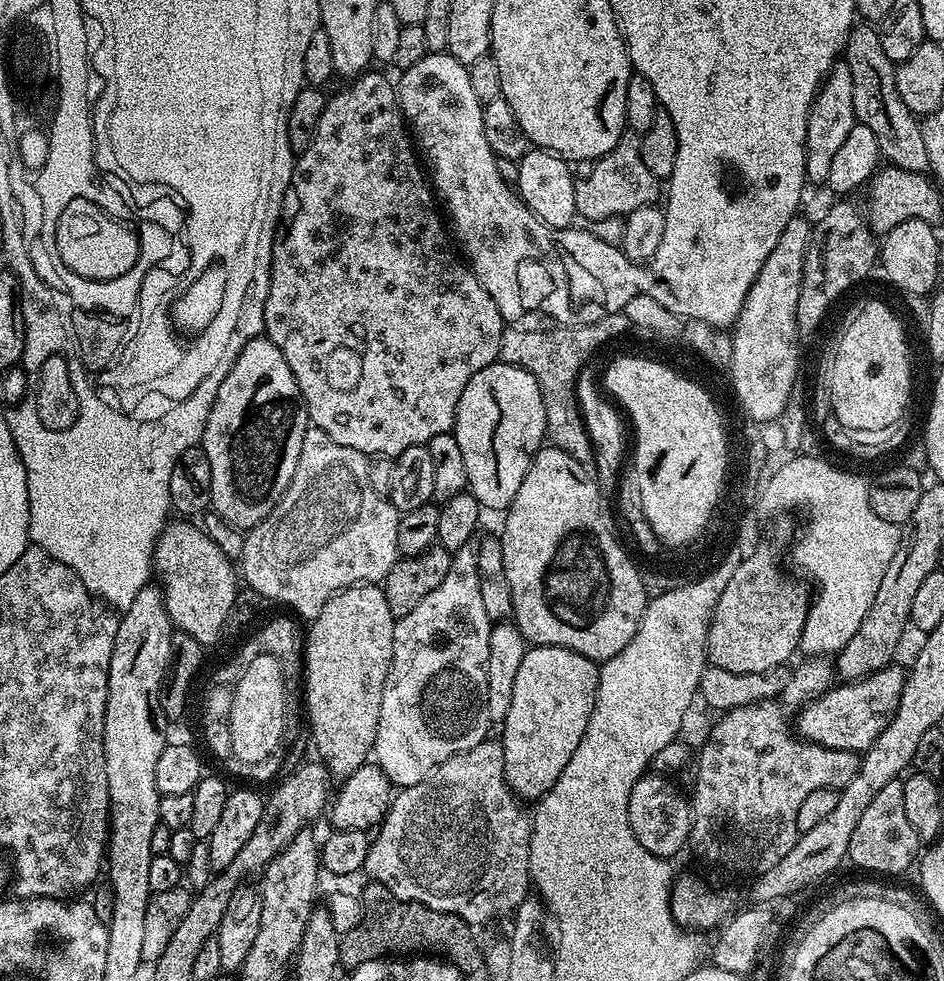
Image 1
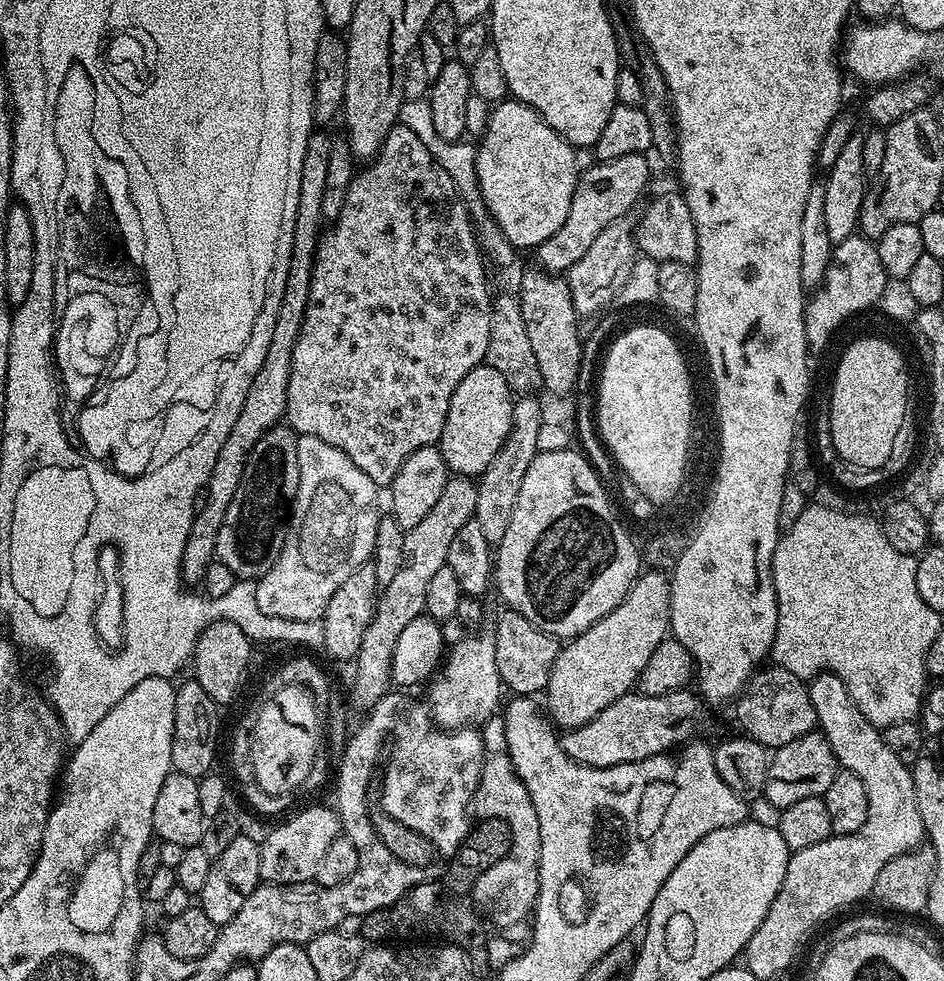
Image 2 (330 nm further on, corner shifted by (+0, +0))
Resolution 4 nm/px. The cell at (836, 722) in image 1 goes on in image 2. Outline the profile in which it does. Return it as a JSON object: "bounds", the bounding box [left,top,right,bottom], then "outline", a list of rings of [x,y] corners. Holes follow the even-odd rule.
{"bounds":[560,691,708,768],"outline":[[[695,691],[667,692],[661,696],[629,694],[618,698],[598,718],[586,722],[586,726],[565,731],[560,736],[560,745],[579,764],[595,768],[632,764],[651,756],[671,753],[685,742],[692,742],[708,724],[705,701]]]}

